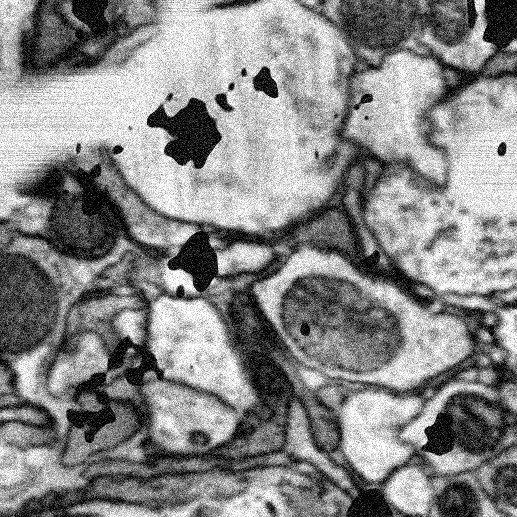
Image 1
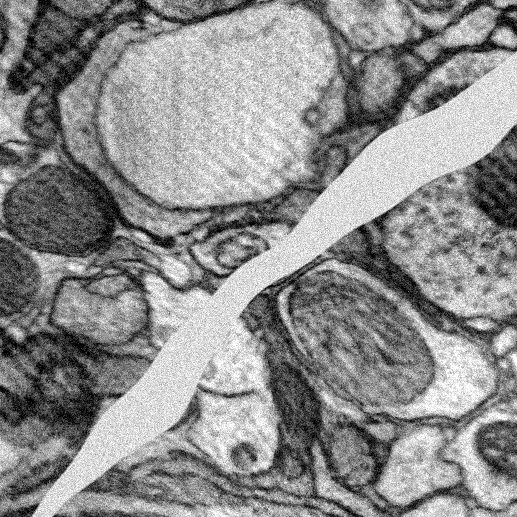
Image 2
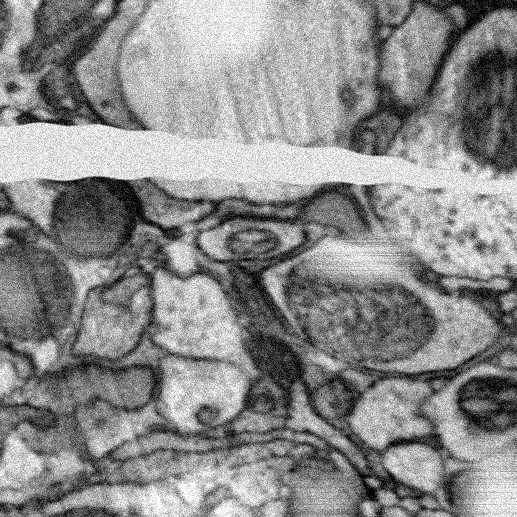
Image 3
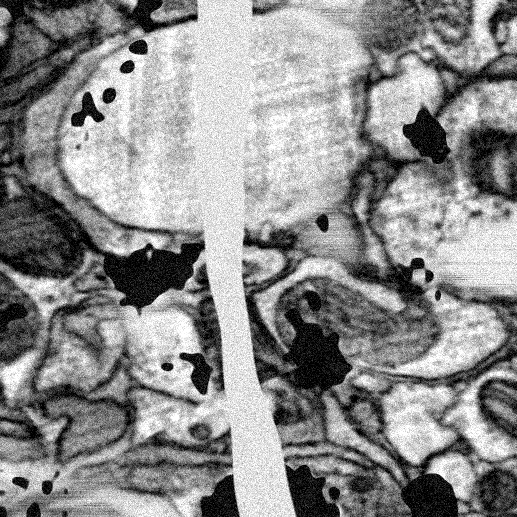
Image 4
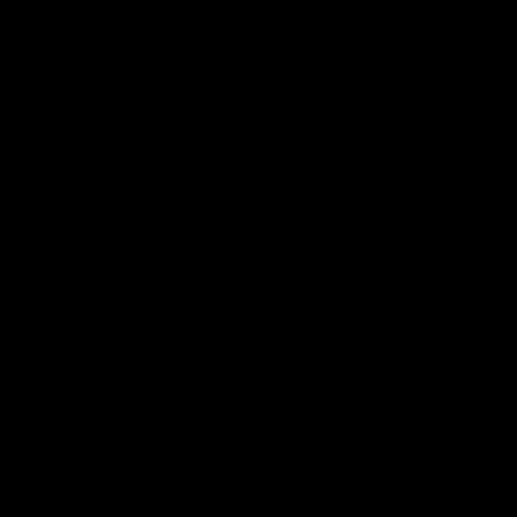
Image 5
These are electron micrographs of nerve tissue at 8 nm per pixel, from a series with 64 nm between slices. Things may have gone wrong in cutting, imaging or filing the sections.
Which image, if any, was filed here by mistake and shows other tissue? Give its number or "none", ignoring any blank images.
none

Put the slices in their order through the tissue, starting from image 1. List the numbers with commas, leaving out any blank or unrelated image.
1, 4, 3, 2

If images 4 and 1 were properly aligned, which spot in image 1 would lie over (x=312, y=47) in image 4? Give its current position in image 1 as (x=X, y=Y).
(x=291, y=42)

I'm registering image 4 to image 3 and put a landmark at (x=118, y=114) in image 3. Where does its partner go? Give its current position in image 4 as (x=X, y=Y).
(x=51, y=175)

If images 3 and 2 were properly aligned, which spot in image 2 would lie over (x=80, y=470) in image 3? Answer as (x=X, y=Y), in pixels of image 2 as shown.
(x=54, y=462)

